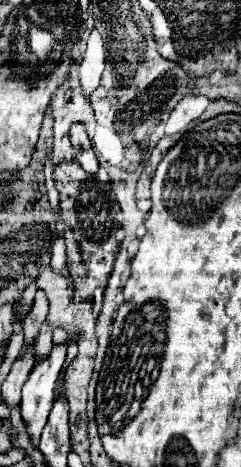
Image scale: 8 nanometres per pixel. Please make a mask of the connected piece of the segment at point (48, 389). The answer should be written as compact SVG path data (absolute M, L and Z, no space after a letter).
M65 344L53 346L47 360L37 364L29 374L29 380L23 384L23 400L21 400L21 416L27 426L27 434L31 444L39 446L41 430L47 424L49 408L53 408L53 388L59 378L59 372L65 364Z

